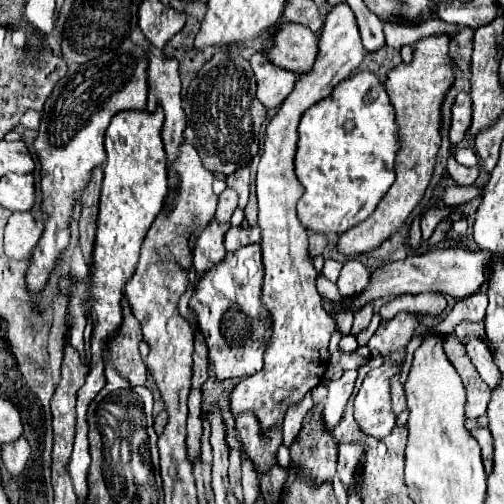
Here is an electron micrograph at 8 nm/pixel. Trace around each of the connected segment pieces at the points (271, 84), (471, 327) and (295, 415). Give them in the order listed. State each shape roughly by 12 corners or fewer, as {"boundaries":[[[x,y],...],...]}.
{"boundaries":[[[268,51],[250,57],[256,97],[278,107],[294,89],[296,75],[276,67]],[[462,321],[456,325],[456,335],[464,341],[468,333],[484,337],[484,323]],[[308,393],[296,407],[290,407],[284,417],[284,445],[296,441],[306,415],[314,401]]]}

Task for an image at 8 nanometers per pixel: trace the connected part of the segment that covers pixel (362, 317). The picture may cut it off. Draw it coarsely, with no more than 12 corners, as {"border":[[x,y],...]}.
{"border":[[366,305],[354,315],[352,335],[368,327],[372,319],[372,305]]}

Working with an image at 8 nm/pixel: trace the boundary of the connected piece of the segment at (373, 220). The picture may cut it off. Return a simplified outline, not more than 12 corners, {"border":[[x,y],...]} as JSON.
{"border":[[446,35],[416,41],[388,71],[396,181],[338,235],[354,257],[380,247],[424,197],[454,81]]}

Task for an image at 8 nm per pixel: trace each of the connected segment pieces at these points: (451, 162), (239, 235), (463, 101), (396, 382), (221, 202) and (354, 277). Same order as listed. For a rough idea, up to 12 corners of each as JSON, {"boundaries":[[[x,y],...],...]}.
{"boundaries":[[[451,155],[446,170],[459,186],[470,186],[479,176],[477,166],[460,165]],[[230,227],[224,247],[234,253],[242,245],[260,243],[258,227]],[[458,93],[452,105],[450,141],[464,139],[472,121],[470,95]],[[400,373],[390,379],[392,409],[396,415],[406,409]],[[224,189],[218,199],[214,219],[228,223],[238,197],[232,189]],[[346,261],[336,281],[340,295],[364,291],[370,273],[362,261]]]}

